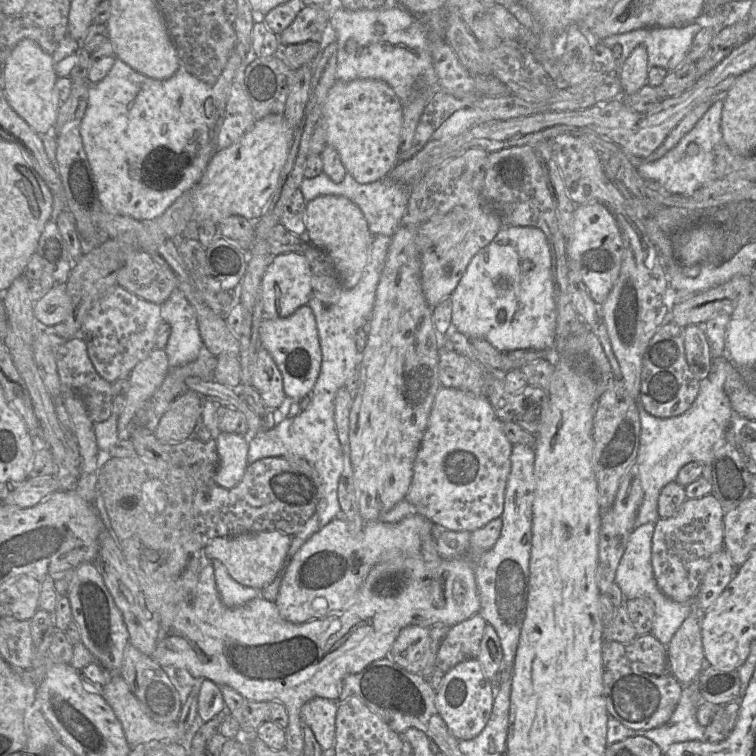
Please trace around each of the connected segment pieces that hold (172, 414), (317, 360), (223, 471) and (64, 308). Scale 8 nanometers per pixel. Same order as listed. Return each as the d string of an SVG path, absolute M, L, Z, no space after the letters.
M184 391L164 413L154 432L155 437L164 444L177 444L193 437L202 406L201 396L193 391Z
M307 305L284 318L264 318L259 328L261 346L273 358L282 375L285 395L301 399L310 394L321 368L321 348L315 316Z
M221 432L216 442L219 464L214 478L215 485L232 489L240 483L248 466L248 438Z
M56 284L34 303L34 316L45 327L65 322L72 312L72 301L66 284Z

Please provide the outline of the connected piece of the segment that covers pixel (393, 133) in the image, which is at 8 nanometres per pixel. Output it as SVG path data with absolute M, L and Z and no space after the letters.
M379 79L336 80L327 95L323 118L326 142L333 146L348 174L360 184L387 177L399 155L403 106L393 88Z

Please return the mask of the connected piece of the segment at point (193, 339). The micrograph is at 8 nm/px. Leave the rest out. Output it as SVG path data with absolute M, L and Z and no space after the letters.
M178 288L172 291L160 307L162 321L171 327L171 334L164 348L170 368L192 362L203 347L193 307Z

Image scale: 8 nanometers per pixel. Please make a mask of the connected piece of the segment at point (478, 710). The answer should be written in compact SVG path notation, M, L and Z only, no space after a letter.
M477 659L463 661L443 674L436 691L435 706L449 732L458 741L475 738L486 726L493 708L496 689L488 680Z

